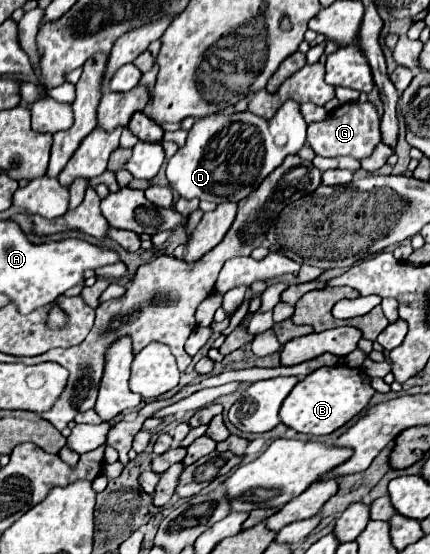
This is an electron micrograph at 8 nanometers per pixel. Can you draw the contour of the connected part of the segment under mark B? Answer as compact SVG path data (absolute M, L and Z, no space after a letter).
M346 364L322 366L312 374L308 374L306 378L302 378L292 388L292 392L286 396L282 404L280 420L288 428L294 428L296 432L304 432L310 436L324 436L344 426L356 414L360 414L370 404L370 398L374 394L376 390L370 384L370 376L362 368L350 368Z

